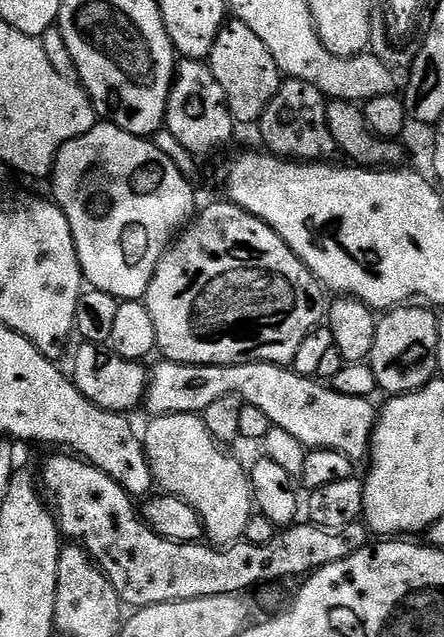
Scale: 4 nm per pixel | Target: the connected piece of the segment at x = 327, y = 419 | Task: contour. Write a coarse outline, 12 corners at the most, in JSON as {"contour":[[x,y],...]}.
{"contour":[[158,361],[144,409],[240,396],[306,448],[368,459],[378,407],[276,362]]}

